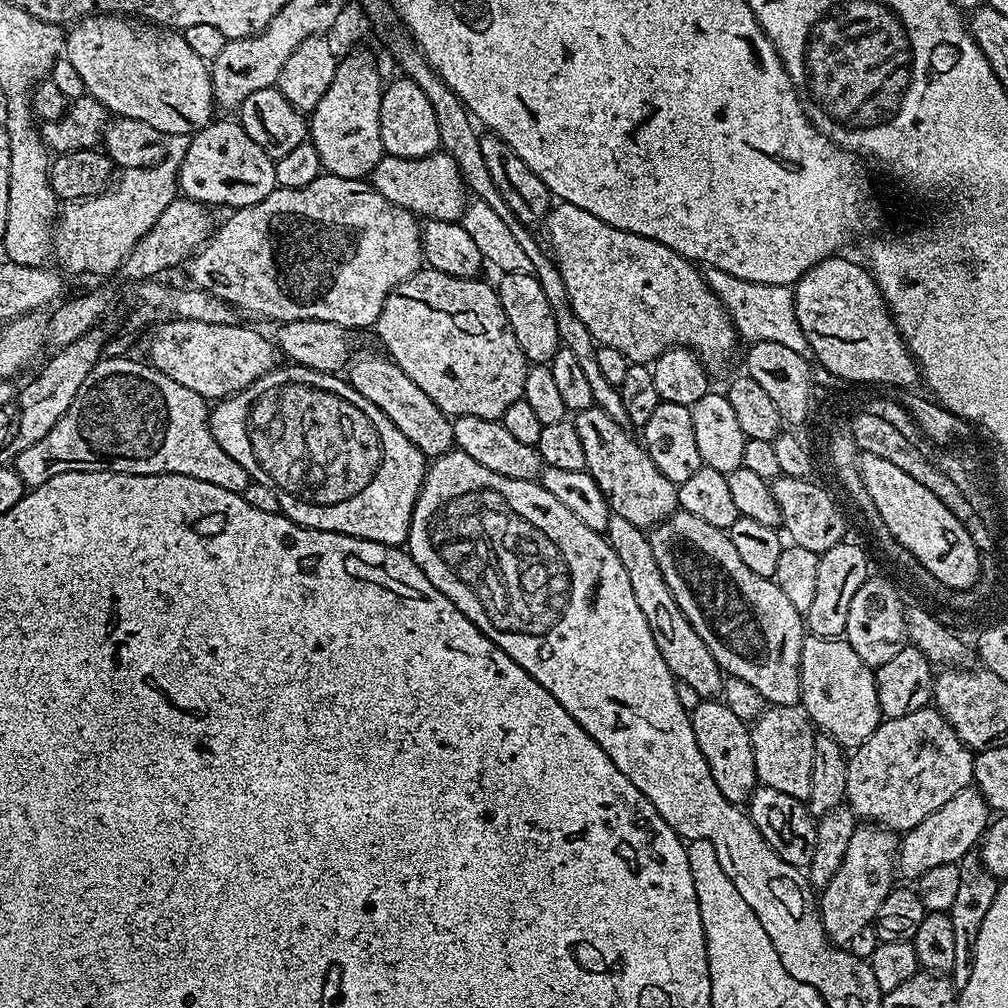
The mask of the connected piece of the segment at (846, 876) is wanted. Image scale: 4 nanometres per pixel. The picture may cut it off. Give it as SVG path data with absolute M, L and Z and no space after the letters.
M879 826L857 827L854 838L850 838L850 846L846 850L846 858L842 858L842 866L838 866L838 874L830 878L830 882L819 893L818 907L820 921L824 923L824 933L837 946L847 946L850 938L855 938L861 930L866 930L875 921L878 906L886 902L886 894L890 894L894 881L898 876L898 836L890 828Z

